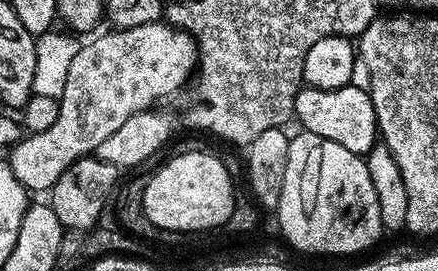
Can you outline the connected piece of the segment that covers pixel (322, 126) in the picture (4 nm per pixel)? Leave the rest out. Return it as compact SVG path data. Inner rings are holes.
M347 84L337 90L321 90L320 88L300 88L295 99L294 119L300 120L302 131L312 132L321 138L329 138L329 142L337 142L337 146L345 146L345 150L353 150L353 154L366 157L377 143L377 125L370 91L355 89Z

